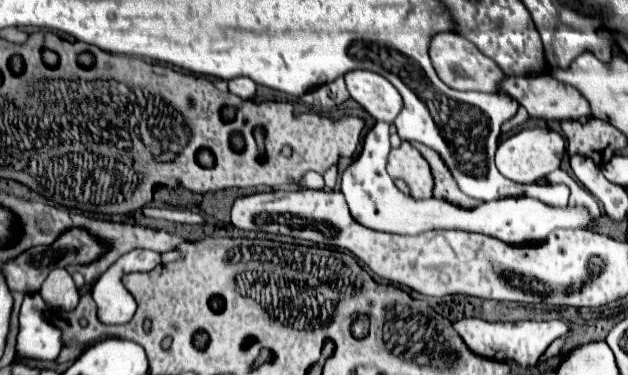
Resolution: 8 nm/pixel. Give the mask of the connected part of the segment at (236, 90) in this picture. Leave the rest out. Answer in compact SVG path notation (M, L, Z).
M232 78L228 80L228 90L236 96L240 96L242 100L248 100L254 96L256 92L256 84L250 78Z

